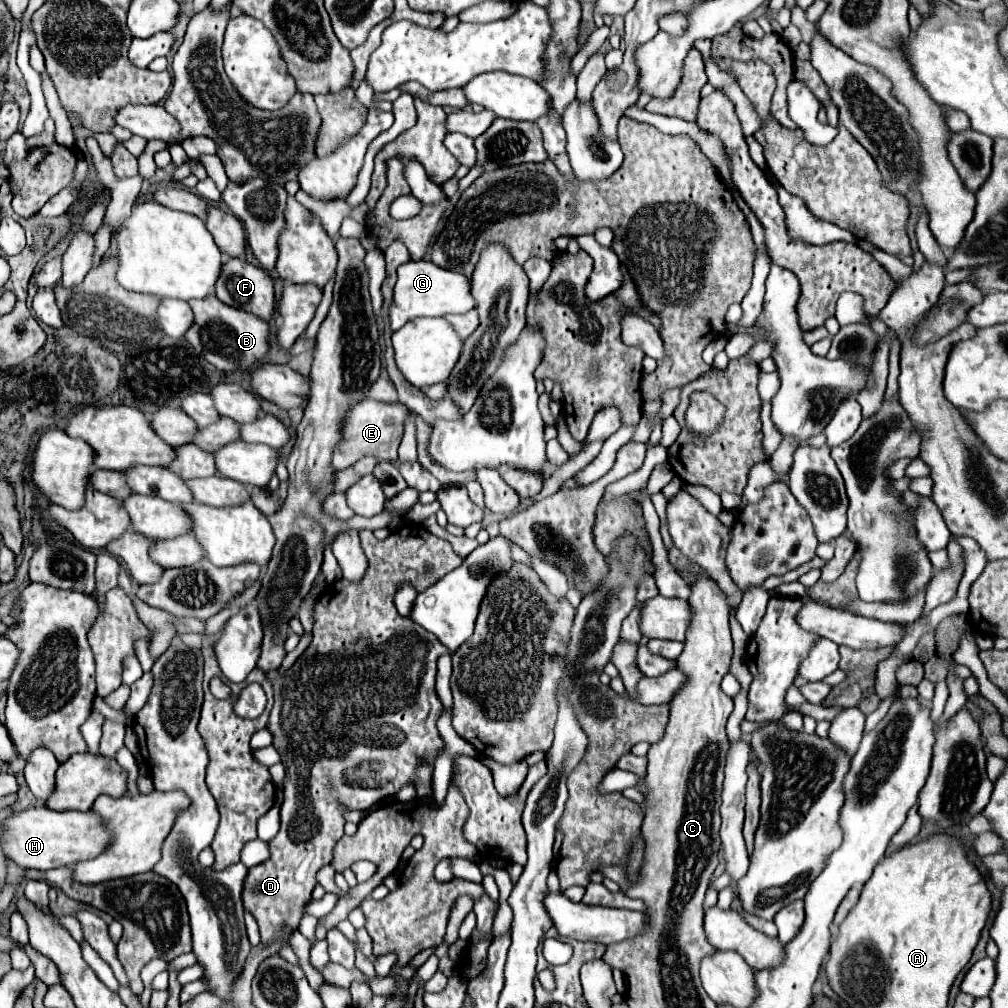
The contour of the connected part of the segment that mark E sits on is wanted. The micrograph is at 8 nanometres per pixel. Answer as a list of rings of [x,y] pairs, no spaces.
[[[364,398],[356,406],[350,408],[344,430],[342,442],[334,452],[334,468],[344,470],[356,464],[364,456],[376,456],[380,460],[396,460],[398,458],[398,444],[404,434],[404,424],[410,416],[410,410],[400,402],[380,402],[374,398]]]

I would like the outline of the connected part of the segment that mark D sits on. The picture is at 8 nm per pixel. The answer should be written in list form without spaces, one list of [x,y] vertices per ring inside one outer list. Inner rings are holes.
[[[404,524],[402,528],[391,532],[390,536],[386,540],[382,540],[382,542],[378,542],[370,530],[362,530],[360,532],[360,540],[362,540],[364,554],[368,556],[368,562],[370,562],[368,572],[364,574],[364,580],[360,584],[348,584],[348,580],[336,580],[336,582],[328,584],[324,588],[324,592],[320,594],[320,600],[318,600],[316,610],[314,610],[314,630],[312,630],[314,632],[314,640],[312,640],[312,644],[306,648],[306,652],[286,672],[282,672],[282,674],[278,670],[266,672],[266,678],[272,682],[272,688],[274,688],[274,706],[272,706],[270,718],[268,718],[268,730],[274,736],[274,740],[272,740],[274,748],[282,756],[282,764],[286,768],[286,776],[284,776],[284,802],[282,802],[282,808],[280,808],[282,826],[280,826],[278,836],[274,840],[270,840],[272,856],[270,856],[268,862],[258,864],[248,872],[248,878],[244,882],[244,892],[242,892],[242,900],[244,900],[246,910],[250,910],[254,914],[254,918],[256,918],[256,922],[260,926],[262,944],[274,942],[282,934],[284,928],[292,928],[292,930],[298,928],[298,922],[300,922],[300,918],[304,914],[304,908],[310,902],[310,894],[312,894],[312,890],[316,886],[316,872],[322,866],[330,864],[332,848],[344,836],[343,813],[346,810],[368,810],[370,806],[378,804],[380,800],[398,794],[402,786],[406,786],[406,784],[416,786],[418,784],[416,768],[420,764],[424,764],[424,762],[434,766],[436,756],[444,750],[444,742],[442,742],[442,738],[440,738],[440,734],[436,730],[436,714],[442,712],[442,704],[440,704],[440,698],[436,694],[434,684],[436,684],[436,660],[448,650],[444,648],[444,644],[434,634],[430,634],[428,630],[424,630],[416,622],[402,618],[394,606],[393,598],[394,592],[400,586],[400,582],[410,582],[417,592],[423,592],[438,582],[442,576],[446,576],[448,572],[458,568],[462,564],[462,558],[452,550],[450,542],[430,534],[420,524]],[[426,566],[430,566],[432,570],[426,572]]]

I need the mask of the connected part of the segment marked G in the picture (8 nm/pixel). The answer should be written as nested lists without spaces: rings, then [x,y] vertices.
[[[410,260],[398,268],[398,282],[394,288],[394,300],[390,304],[390,326],[392,330],[398,330],[408,320],[414,318],[468,312],[476,306],[476,300],[470,290],[472,290],[472,280],[468,276],[440,268],[432,260],[418,260],[418,262]]]

